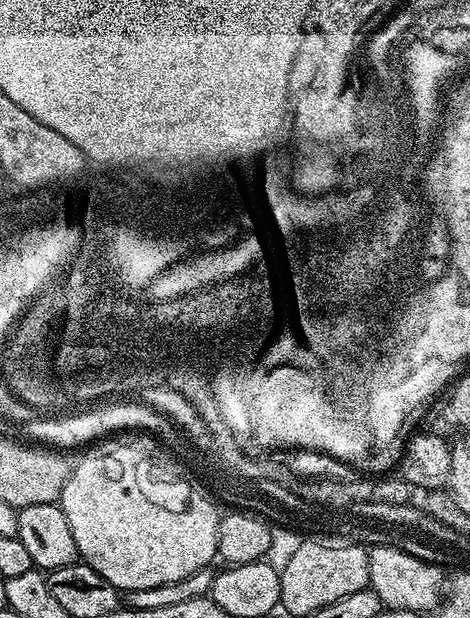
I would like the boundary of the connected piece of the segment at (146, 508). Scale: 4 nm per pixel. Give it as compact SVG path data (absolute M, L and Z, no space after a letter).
M123 431L93 443L84 453L86 454L80 461L77 459L73 463L72 473L62 490L58 503L60 509L66 514L66 522L70 522L70 530L74 533L79 559L83 563L89 564L94 570L98 570L98 574L102 574L102 578L106 578L106 582L110 582L121 593L127 594L134 590L146 590L150 586L178 582L198 570L209 567L213 563L211 560L217 559L216 547L218 546L221 509L216 509L217 501L208 492L209 497L202 489L192 485L187 470L172 457L174 452L171 447L165 447L155 435L148 435L145 431Z

